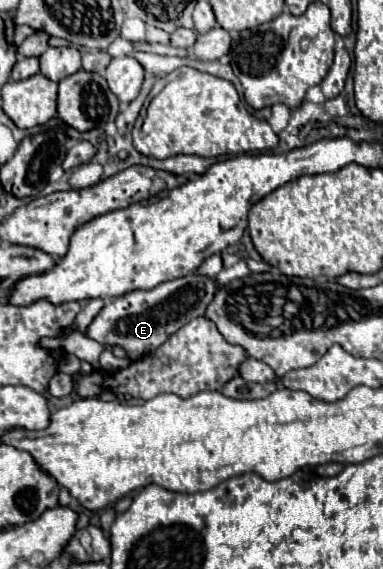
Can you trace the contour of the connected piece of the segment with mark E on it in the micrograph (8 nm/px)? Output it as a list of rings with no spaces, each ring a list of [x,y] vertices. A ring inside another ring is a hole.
[[[199,274],[175,278],[151,290],[133,290],[105,304],[87,328],[87,336],[101,342],[103,346],[123,346],[131,360],[147,358],[161,344],[165,344],[171,334],[175,334],[181,326],[191,322],[191,318],[203,316],[205,306],[213,300],[215,292],[217,286],[213,284],[213,280]]]

